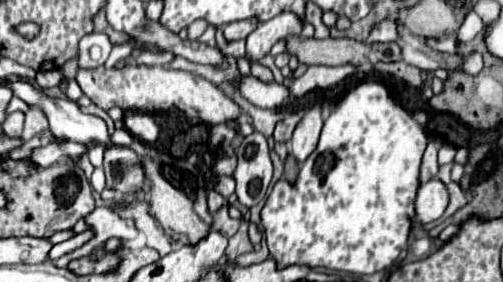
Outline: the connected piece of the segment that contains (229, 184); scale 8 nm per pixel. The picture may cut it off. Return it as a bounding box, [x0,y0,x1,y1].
[214,176,235,199]

